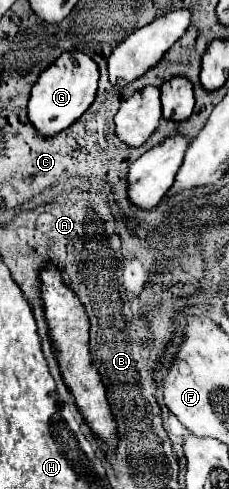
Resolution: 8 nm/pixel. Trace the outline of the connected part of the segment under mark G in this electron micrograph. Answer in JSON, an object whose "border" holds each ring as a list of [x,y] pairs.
{"border":[[[63,52],[53,62],[53,66],[41,72],[37,84],[31,90],[31,98],[27,104],[27,116],[33,128],[37,130],[37,134],[43,138],[57,136],[57,132],[63,132],[73,122],[77,122],[81,114],[95,100],[97,80],[99,80],[99,68],[89,56],[85,56],[83,52]]]}

